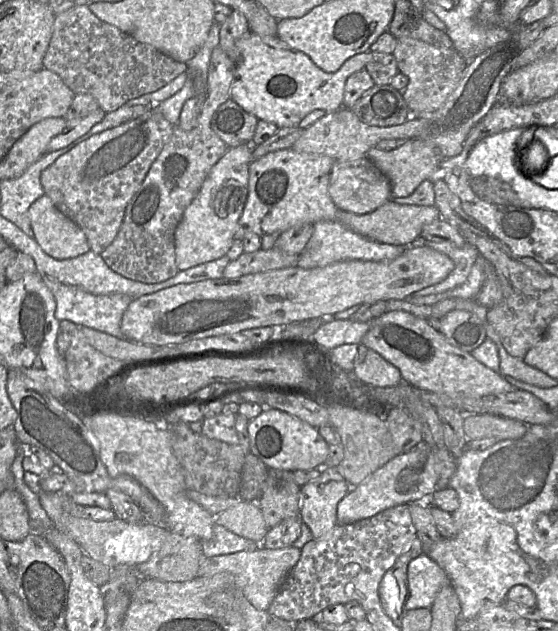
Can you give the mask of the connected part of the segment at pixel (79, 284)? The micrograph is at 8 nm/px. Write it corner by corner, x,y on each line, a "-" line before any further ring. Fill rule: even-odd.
40,247
32,254
37,273
49,288
56,302
55,317
58,321
68,320
80,327
92,328
119,339
126,339
121,331
122,316
131,302
181,283
195,283
210,279
223,278
225,267
231,261
226,255
179,271
174,277
160,283
146,284
125,278
111,270
100,254
89,251
75,258
57,260

